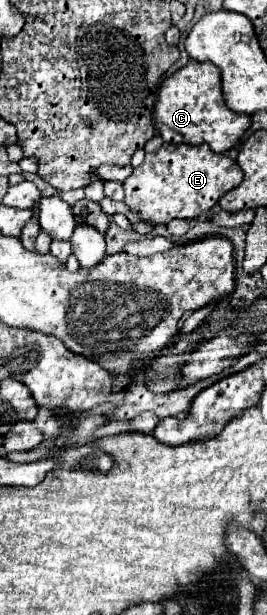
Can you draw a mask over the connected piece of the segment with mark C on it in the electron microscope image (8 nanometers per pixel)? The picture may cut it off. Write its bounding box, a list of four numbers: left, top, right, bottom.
[155,60,251,154]

